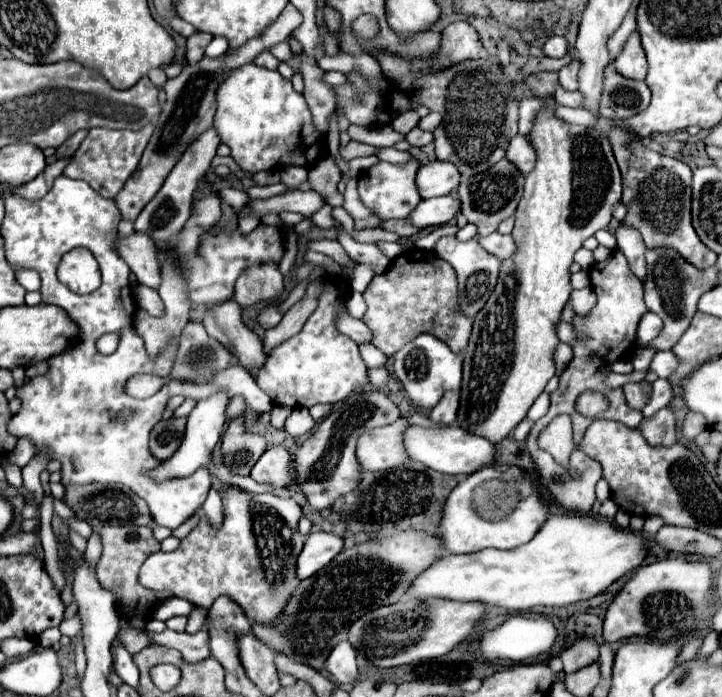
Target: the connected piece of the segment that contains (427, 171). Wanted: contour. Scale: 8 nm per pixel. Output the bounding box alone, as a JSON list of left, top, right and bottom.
[416,161,460,199]

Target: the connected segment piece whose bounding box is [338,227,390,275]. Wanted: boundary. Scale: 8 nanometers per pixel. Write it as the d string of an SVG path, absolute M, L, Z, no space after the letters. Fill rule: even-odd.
M340 227L340 237L338 241L342 243L342 247L346 249L346 253L356 261L356 263L362 263L362 265L368 265L376 275L386 271L390 259L376 247L376 245L368 245L368 243L358 243L354 241L342 227Z

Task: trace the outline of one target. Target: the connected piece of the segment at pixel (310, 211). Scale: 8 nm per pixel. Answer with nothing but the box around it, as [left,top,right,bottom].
[248,189,326,217]

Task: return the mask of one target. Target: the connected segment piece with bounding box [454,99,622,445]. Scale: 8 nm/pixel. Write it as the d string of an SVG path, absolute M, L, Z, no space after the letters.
M542 99L542 109L534 119L528 139L538 161L534 171L526 175L524 195L516 209L512 237L518 249L508 261L502 261L498 285L474 319L472 337L464 349L464 379L460 389L458 417L454 423L472 435L492 441L492 445L498 445L512 433L512 429L526 417L536 397L544 391L546 383L554 377L552 351L558 345L554 323L558 323L560 311L572 291L568 281L574 253L588 237L610 223L612 205L618 203L622 195L620 171L618 163L614 161L610 141L596 129L570 125L556 117L556 111L548 99Z

